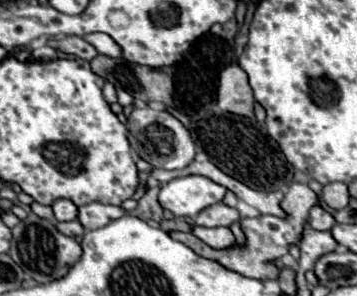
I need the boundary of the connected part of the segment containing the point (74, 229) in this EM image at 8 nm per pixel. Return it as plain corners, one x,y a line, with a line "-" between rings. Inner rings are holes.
75,219
75,221
69,221
69,223
57,223
57,229
59,229
61,233
69,235
69,237
77,237
77,235
83,235
83,233
85,233
83,225
81,225
77,219

